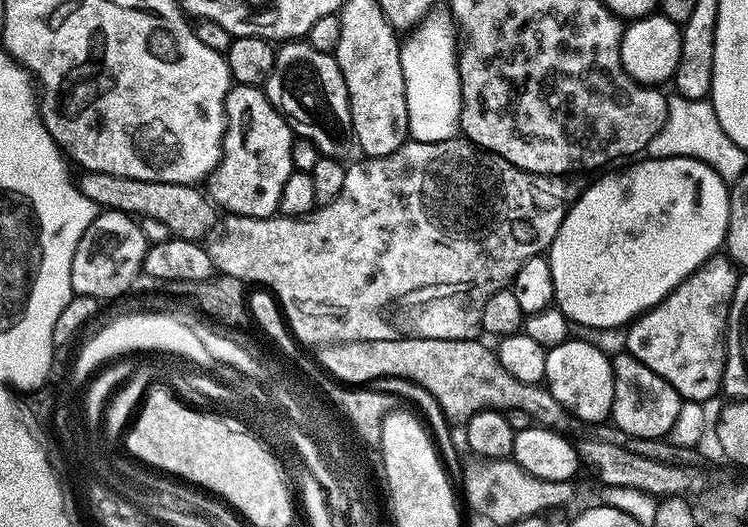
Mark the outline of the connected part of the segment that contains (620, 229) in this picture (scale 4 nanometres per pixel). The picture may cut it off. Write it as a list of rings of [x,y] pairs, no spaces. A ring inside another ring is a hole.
[[[662,157],[660,159],[640,158],[629,168],[621,172],[612,172],[601,180],[596,180],[576,201],[572,209],[563,213],[552,247],[546,253],[550,266],[550,274],[554,282],[552,295],[555,307],[560,309],[573,325],[581,324],[584,328],[620,328],[632,323],[637,316],[649,312],[658,302],[662,302],[691,272],[697,272],[712,256],[717,255],[725,247],[724,239],[728,233],[730,218],[730,202],[728,201],[729,185],[711,168],[706,161],[695,160],[694,157]]]

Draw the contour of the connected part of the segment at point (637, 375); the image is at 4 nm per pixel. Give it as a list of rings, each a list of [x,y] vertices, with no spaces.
[[[620,350],[617,356],[611,357],[611,361],[612,373],[614,374],[614,402],[610,417],[611,423],[634,438],[658,440],[667,437],[678,419],[682,405],[682,397],[678,394],[678,390],[674,390],[674,386],[670,386],[670,382],[666,382],[658,374],[654,374],[654,370],[650,370],[650,366],[638,362],[638,358],[631,356],[627,350]]]

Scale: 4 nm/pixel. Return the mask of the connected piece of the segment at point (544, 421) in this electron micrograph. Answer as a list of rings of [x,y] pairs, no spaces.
[[[442,338],[349,340],[339,345],[340,352],[333,354],[330,372],[337,381],[348,386],[368,386],[372,384],[371,380],[384,380],[387,376],[392,380],[409,380],[422,391],[429,392],[436,399],[437,406],[444,411],[445,418],[457,426],[467,424],[471,416],[485,410],[499,410],[508,414],[511,408],[517,408],[539,427],[565,434],[581,431],[581,421],[567,412],[543,383],[518,382],[518,378],[514,378],[514,374],[502,366],[495,351],[480,343],[479,339]]]

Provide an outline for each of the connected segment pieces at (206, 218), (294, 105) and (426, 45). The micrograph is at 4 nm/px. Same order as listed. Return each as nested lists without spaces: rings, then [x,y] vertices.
[[[101,172],[83,173],[84,177],[79,177],[78,183],[82,194],[86,194],[86,198],[90,198],[90,202],[94,202],[97,209],[107,210],[109,212],[127,212],[134,218],[143,218],[144,220],[153,220],[160,222],[166,226],[171,235],[178,240],[190,240],[193,242],[203,241],[204,235],[211,230],[212,227],[217,227],[218,215],[217,209],[214,207],[211,200],[207,199],[205,193],[199,187],[191,184],[167,184],[166,182],[146,182],[138,178],[126,178],[118,174],[102,174]]]
[[[300,38],[281,43],[276,48],[274,70],[262,87],[268,101],[284,115],[285,122],[292,127],[293,137],[309,140],[321,156],[328,156],[331,160],[344,162],[349,159],[347,156],[354,152],[352,115],[348,105],[346,82],[342,78],[342,70],[338,70],[338,62],[333,53],[314,50],[314,46]]]
[[[433,7],[414,28],[412,37],[400,45],[402,74],[406,82],[406,106],[408,107],[408,134],[413,140],[442,142],[451,140],[460,132],[460,65],[458,63],[458,28],[447,7]]]

